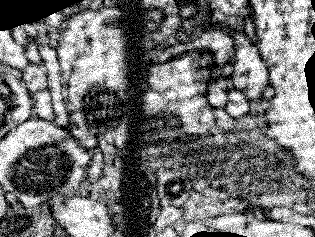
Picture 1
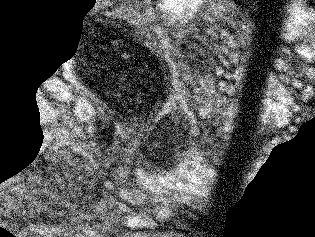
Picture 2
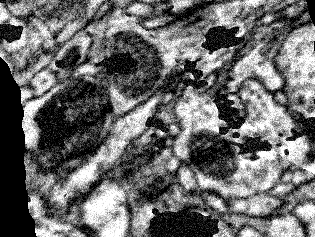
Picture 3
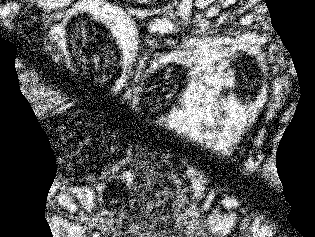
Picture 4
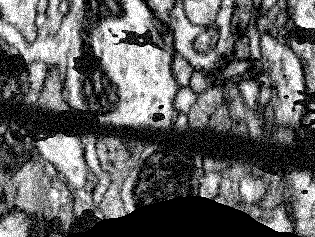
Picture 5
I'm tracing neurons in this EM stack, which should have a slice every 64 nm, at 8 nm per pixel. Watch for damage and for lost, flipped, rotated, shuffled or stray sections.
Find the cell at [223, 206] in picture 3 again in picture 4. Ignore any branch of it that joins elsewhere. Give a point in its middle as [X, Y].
[165, 27]

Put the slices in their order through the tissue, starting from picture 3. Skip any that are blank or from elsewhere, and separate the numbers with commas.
3, 2, 1, 4, 5

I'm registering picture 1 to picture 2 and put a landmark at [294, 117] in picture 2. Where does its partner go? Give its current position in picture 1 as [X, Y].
[93, 9]

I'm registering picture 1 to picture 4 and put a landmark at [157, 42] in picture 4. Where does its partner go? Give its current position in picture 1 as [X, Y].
[55, 102]

